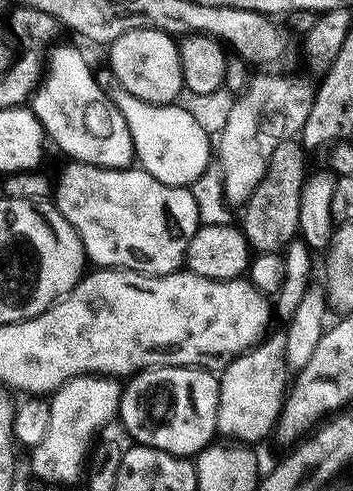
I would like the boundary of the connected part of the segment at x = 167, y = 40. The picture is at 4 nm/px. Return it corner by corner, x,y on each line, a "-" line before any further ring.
136,28
124,32
109,46
110,67
121,84
121,90
150,102
151,105
173,104
184,86
180,51
175,38
154,28

